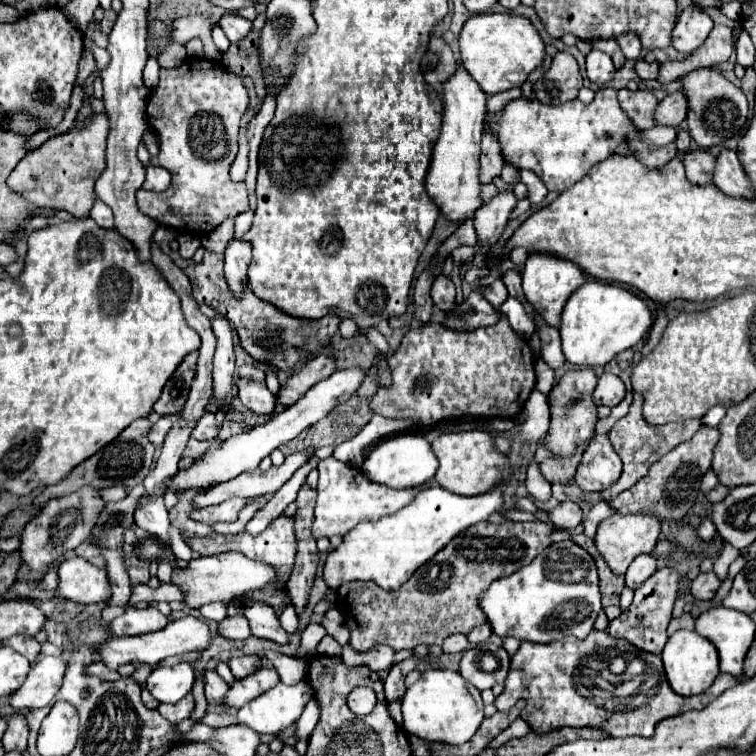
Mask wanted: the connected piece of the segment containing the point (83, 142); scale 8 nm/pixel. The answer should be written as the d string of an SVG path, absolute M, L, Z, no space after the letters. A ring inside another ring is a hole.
M95 115L85 127L71 127L69 133L57 135L25 155L7 179L7 185L37 207L65 209L77 219L89 217L95 197L95 181L105 169L105 141L109 135L109 117Z

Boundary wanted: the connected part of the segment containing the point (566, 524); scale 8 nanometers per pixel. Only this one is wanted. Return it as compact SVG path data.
M563 501L549 513L549 521L559 531L573 529L573 527L577 527L583 521L583 511L581 511L579 503Z

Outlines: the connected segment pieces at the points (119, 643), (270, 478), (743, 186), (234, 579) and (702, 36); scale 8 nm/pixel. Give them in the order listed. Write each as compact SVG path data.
M183 617L179 621L167 623L165 629L161 631L153 631L149 635L137 635L137 637L111 637L107 639L101 647L99 647L99 655L101 661L109 667L109 669L117 669L119 665L125 663L133 663L133 665L149 665L149 667L157 667L161 659L171 657L171 655L183 655L187 651L203 651L209 647L209 627L195 619L195 617Z
M313 451L309 453L293 453L285 459L285 463L281 467L271 467L267 471L263 469L253 469L253 471L245 471L239 477L215 485L203 493L199 493L193 499L193 507L195 509L203 509L209 505L219 505L231 497L245 497L245 499L255 499L261 497L265 493L275 493L285 481L291 479L291 475L309 461L309 457L313 455Z
M723 149L719 153L719 157L715 159L713 185L731 197L755 199L755 193L751 189L751 181L743 171L737 153L731 149Z
M219 553L211 557L197 557L191 559L185 569L173 569L171 583L177 585L183 591L183 603L191 609L199 609L205 603L221 601L231 603L235 597L245 595L247 591L255 591L267 583L277 583L277 575L269 565L263 565L259 561L249 561L241 553Z
M689 5L679 15L679 21L671 33L671 45L679 53L689 55L707 39L711 29L713 29L711 17L701 7Z

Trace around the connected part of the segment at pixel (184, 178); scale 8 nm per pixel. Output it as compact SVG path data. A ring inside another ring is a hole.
M195 57L183 61L179 67L161 69L159 85L153 89L147 103L147 121L155 131L155 135L159 137L159 155L153 157L151 163L157 167L165 167L171 173L171 187L165 193L139 189L137 205L141 213L177 231L207 235L215 227L219 227L225 219L233 219L249 209L245 183L233 183L229 177L229 167L237 157L239 121L247 105L249 105L249 95L241 79L215 61Z

